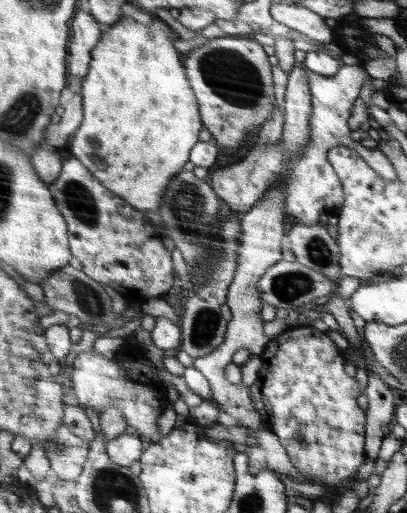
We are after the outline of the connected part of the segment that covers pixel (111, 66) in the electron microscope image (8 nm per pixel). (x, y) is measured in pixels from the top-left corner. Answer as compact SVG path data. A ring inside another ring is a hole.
M122 16L110 26L107 35L104 33L93 49L90 71L83 79L80 92L82 122L69 141L71 155L87 163L87 167L95 171L94 178L103 183L103 187L139 211L159 210L172 177L178 175L190 159L190 152L197 145L197 135L204 129L190 79L185 77L181 53L171 45L174 37L177 38L177 35L163 20L143 25L131 17Z

